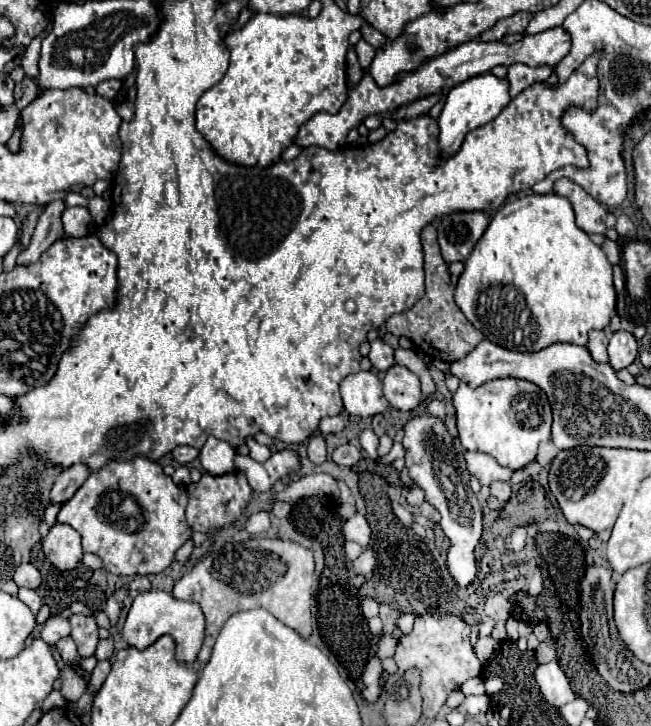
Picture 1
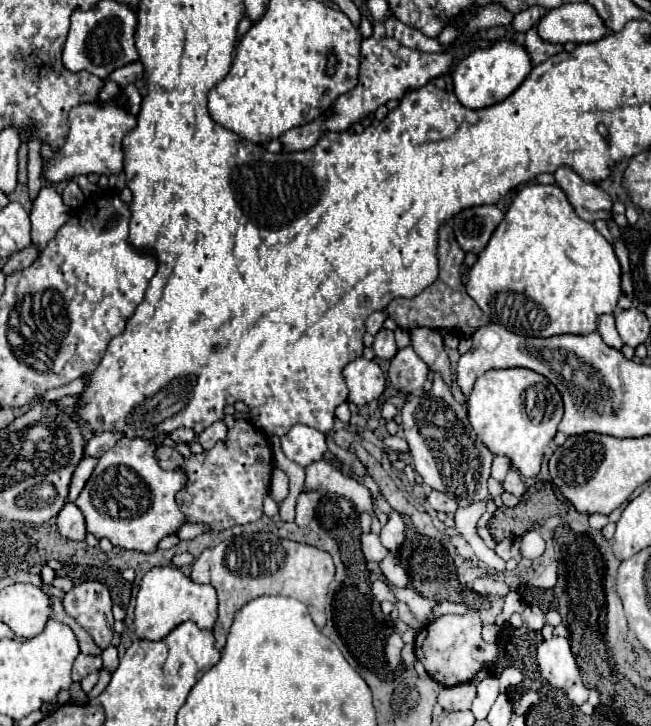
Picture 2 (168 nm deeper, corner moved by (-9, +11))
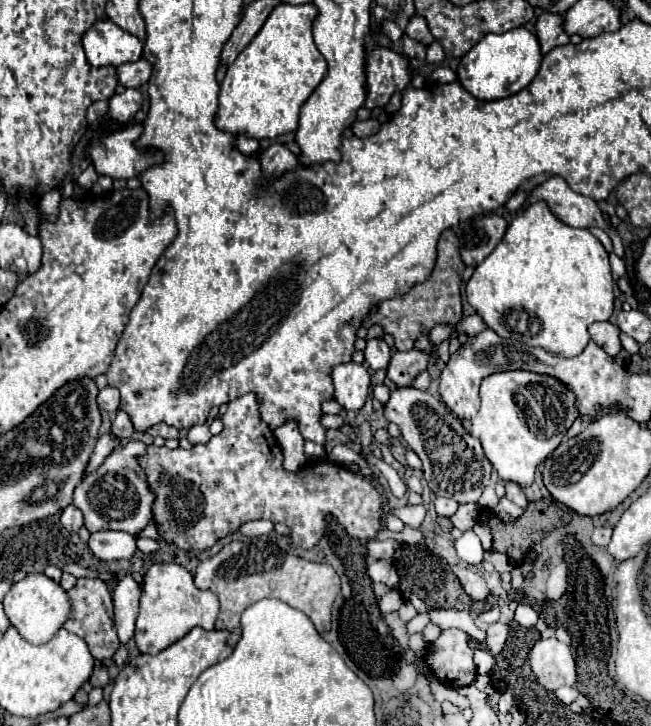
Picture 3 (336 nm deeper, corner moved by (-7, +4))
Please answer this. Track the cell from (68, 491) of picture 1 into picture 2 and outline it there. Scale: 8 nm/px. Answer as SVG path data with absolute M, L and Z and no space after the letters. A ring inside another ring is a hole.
M102 431L102 433L94 435L94 437L86 443L86 453L84 453L84 455L100 457L100 455L104 455L108 449L112 449L112 447L120 441L120 437L122 437L120 431Z

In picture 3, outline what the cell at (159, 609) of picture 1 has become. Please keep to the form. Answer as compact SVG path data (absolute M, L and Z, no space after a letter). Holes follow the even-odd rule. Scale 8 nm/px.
M158 562L144 574L140 588L142 598L134 640L138 642L136 646L142 654L158 654L160 650L180 640L194 626L214 630L214 622L218 618L218 596L208 590L198 590L192 582L192 574L186 568L178 564Z

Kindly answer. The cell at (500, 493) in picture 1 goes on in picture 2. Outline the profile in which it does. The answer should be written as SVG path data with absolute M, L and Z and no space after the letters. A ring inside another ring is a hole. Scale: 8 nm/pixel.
M510 469L510 471L508 471L508 475L506 475L506 479L504 479L504 489L506 489L508 493L516 495L516 497L522 497L522 495L524 495L526 485L524 485L524 481L522 481L522 477L520 477L520 473L518 473L516 469Z

